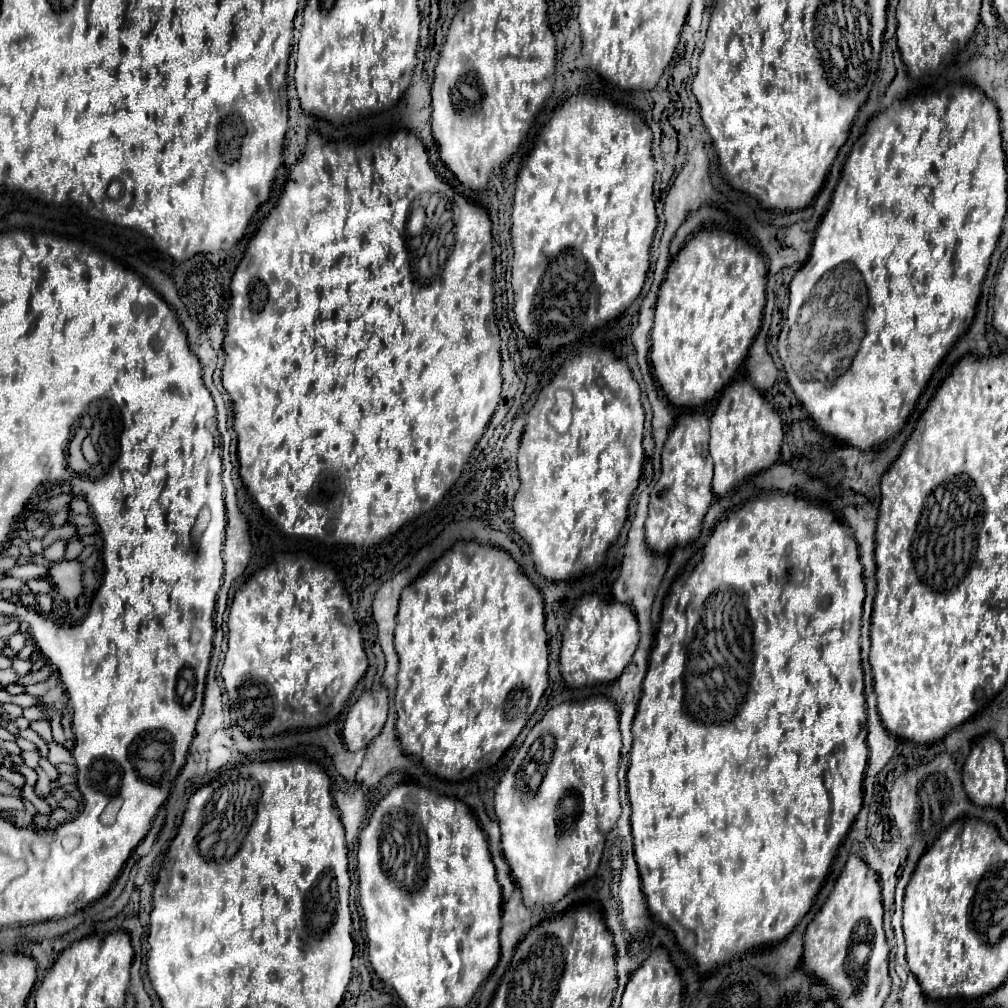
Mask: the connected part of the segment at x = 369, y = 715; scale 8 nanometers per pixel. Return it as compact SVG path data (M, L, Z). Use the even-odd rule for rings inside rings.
M372 688L364 690L360 698L348 708L346 722L342 728L342 738L350 752L366 748L372 738L384 726L388 714L388 690Z

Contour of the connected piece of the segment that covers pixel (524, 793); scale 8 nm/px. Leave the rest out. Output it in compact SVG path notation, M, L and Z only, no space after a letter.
M592 696L552 706L544 718L528 732L516 750L512 764L496 788L496 816L502 832L502 852L522 890L524 904L552 904L568 894L576 884L596 874L604 850L606 834L620 816L618 766L622 736L618 730L618 710L608 696Z

